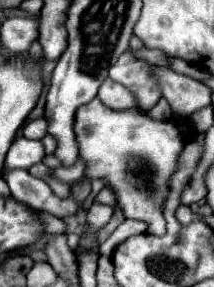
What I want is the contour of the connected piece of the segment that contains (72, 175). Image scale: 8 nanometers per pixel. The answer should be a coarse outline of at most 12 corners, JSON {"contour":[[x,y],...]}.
{"contour":[[82,160],[74,168],[54,168],[58,182],[76,182],[84,176]]}

